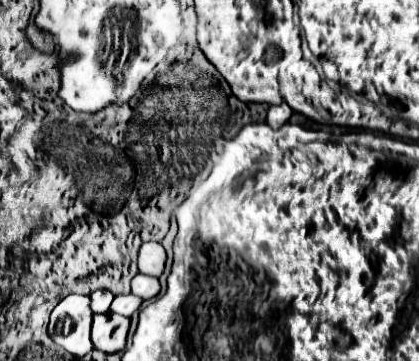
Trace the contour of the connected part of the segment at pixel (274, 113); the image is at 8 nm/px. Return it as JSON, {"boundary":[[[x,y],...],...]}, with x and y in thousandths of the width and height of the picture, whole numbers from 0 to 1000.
{"boundary":[[[663,288],[663,294],[644,294],[635,338],[640,338],[649,355],[668,355],[668,349],[678,349],[678,343],[692,332],[692,321],[697,321],[692,294],[687,294],[687,288]]]}

